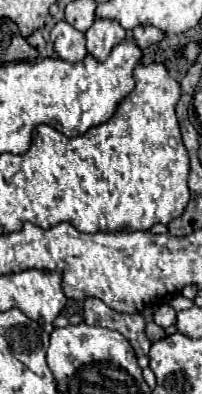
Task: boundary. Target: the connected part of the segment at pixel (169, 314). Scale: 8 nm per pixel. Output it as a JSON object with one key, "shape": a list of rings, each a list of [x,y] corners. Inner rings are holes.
{"shape":[[[160,305],[158,311],[154,313],[154,323],[160,327],[170,327],[176,323],[176,311],[170,305]]]}

